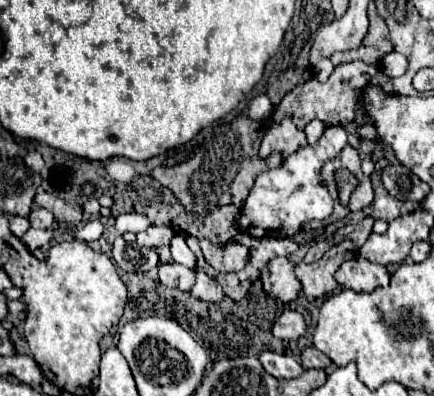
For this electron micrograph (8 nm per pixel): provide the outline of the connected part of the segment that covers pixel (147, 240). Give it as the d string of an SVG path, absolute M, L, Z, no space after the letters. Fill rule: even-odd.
M148 226L144 232L138 232L138 244L146 248L160 248L160 246L170 246L170 240L178 232L168 228L168 226Z

